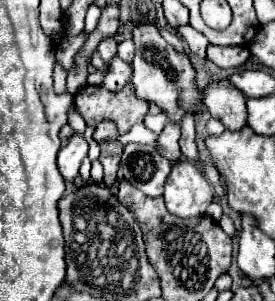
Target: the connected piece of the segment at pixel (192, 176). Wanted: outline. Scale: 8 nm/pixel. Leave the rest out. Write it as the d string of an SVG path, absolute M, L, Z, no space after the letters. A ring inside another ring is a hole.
M180 160L168 174L164 200L168 212L172 212L174 216L192 218L206 212L208 204L214 200L214 192L210 182L194 162Z

